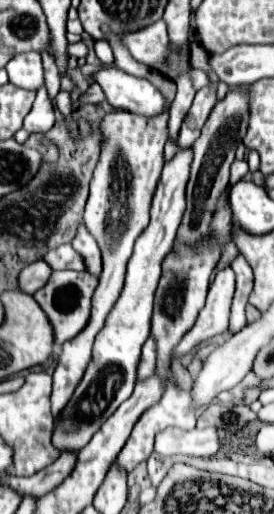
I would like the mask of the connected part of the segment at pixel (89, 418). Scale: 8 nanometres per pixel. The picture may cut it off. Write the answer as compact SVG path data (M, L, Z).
M192 150L178 152L168 164L164 164L162 178L158 182L158 188L152 198L150 208L150 224L140 234L140 238L134 244L134 254L128 260L126 270L126 284L124 290L114 304L106 326L98 332L94 350L92 350L92 362L88 364L80 384L76 386L72 398L62 408L62 412L54 420L52 430L52 446L58 452L72 452L78 454L92 436L100 430L100 426L116 412L120 402L130 398L134 384L136 384L136 370L140 362L140 348L150 336L150 316L152 316L152 302L154 292L160 280L160 270L164 258L172 252L172 242L176 236L176 228L182 220L184 212L184 188L188 182L188 168L192 162Z

